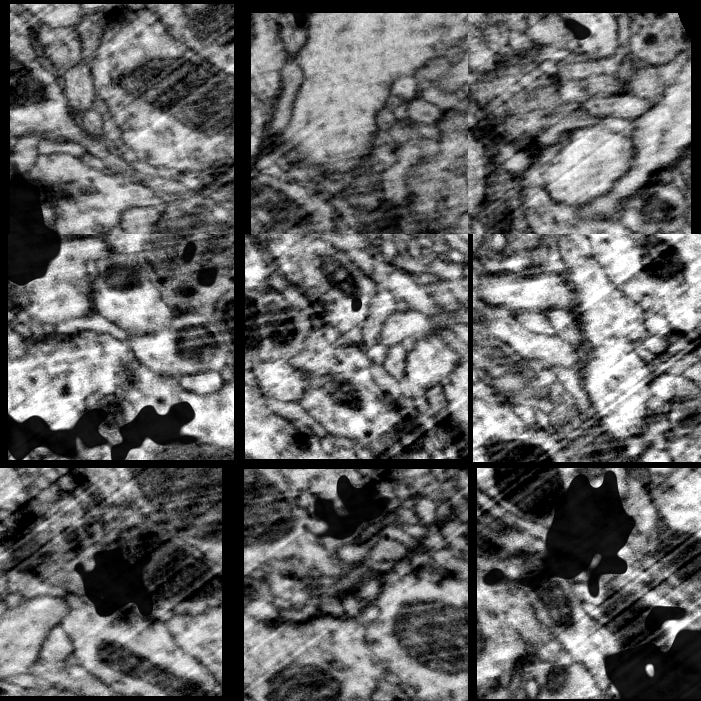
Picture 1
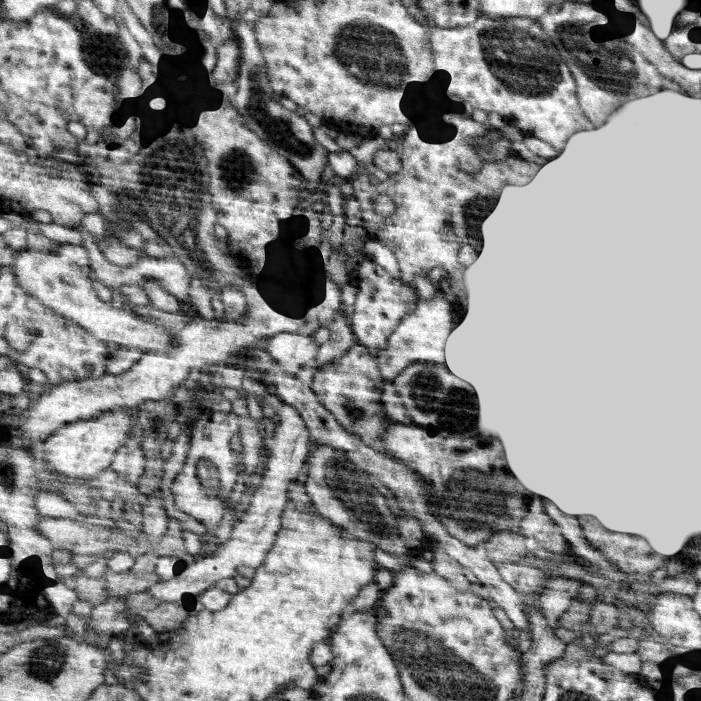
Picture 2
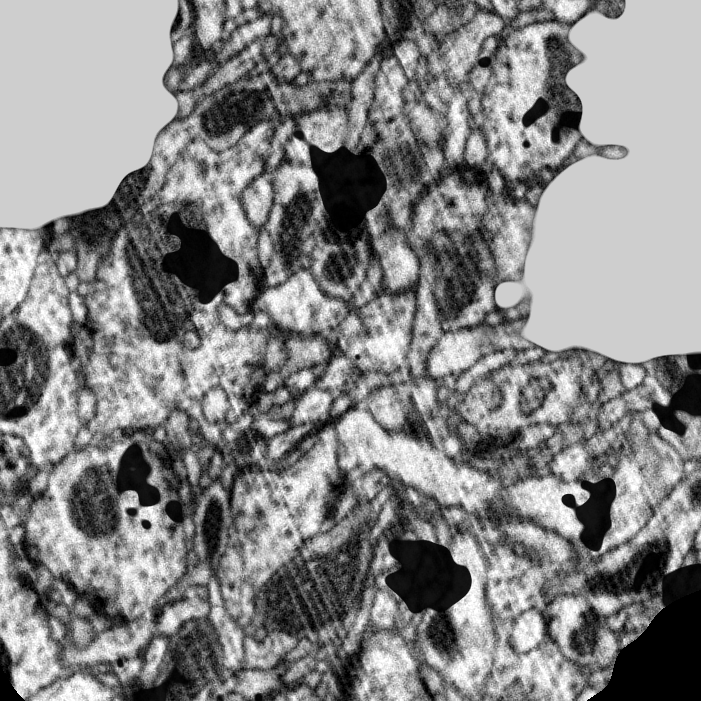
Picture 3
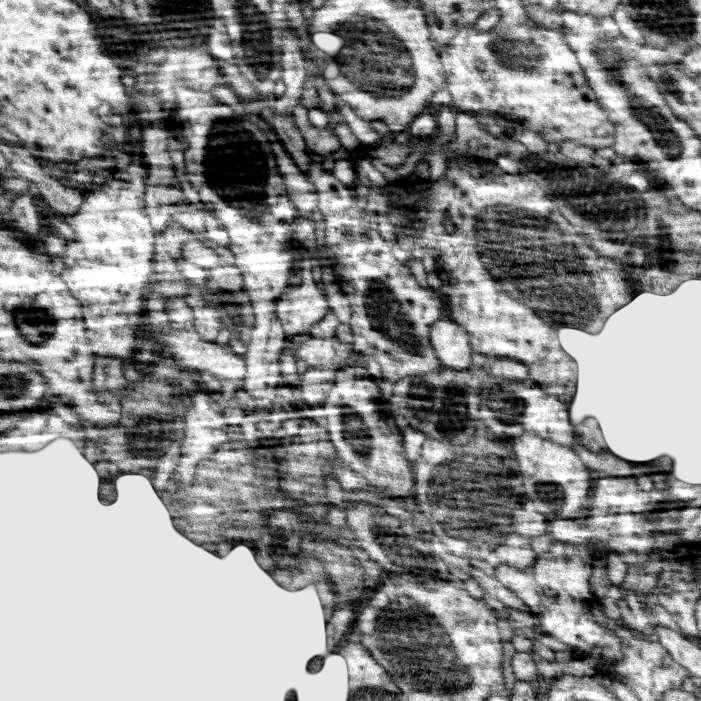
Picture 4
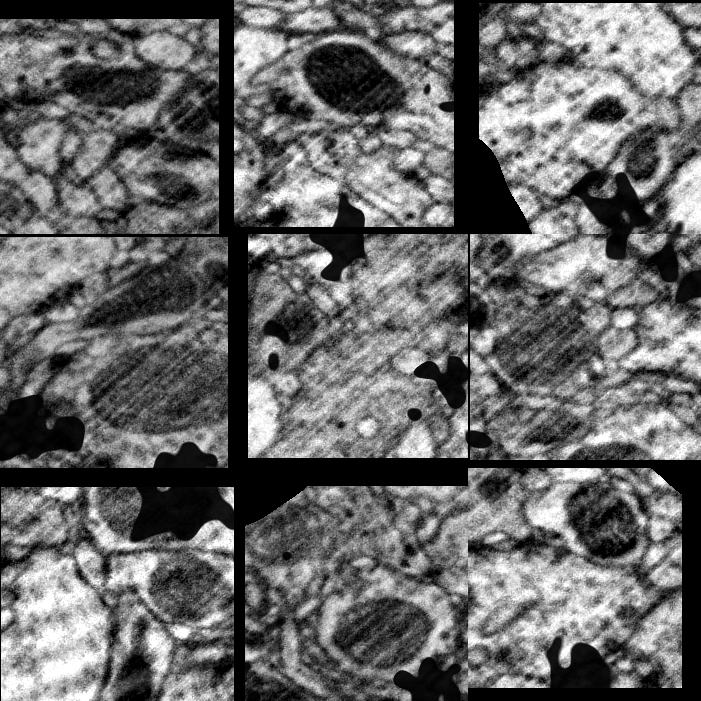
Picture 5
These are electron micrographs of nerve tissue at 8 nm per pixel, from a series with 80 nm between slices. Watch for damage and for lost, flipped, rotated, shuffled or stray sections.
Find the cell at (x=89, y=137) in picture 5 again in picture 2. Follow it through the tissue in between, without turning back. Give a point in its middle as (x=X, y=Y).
(x=292, y=351)

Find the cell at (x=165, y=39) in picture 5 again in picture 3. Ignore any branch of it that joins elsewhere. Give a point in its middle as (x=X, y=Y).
(x=298, y=303)

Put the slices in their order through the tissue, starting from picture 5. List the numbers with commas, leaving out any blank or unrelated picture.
5, 4, 1, 2, 3

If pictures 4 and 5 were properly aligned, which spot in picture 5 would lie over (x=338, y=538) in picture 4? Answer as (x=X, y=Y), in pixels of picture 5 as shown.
(x=21, y=499)

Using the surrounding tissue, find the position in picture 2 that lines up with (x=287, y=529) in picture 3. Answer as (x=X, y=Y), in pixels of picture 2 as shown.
(x=239, y=197)

